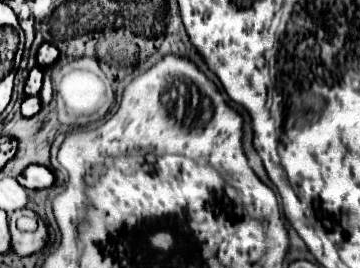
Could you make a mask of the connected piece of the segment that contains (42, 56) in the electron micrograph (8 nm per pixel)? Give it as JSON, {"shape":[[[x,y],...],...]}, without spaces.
{"shape":[[[49,42],[41,44],[41,48],[39,48],[39,52],[37,52],[37,64],[39,64],[41,68],[51,66],[57,58],[59,58],[59,50],[57,50],[53,44],[49,44]]]}

